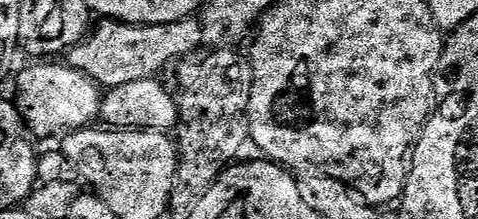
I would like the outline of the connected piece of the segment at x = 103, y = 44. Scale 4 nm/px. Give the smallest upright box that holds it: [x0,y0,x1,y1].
[67,16,203,88]

